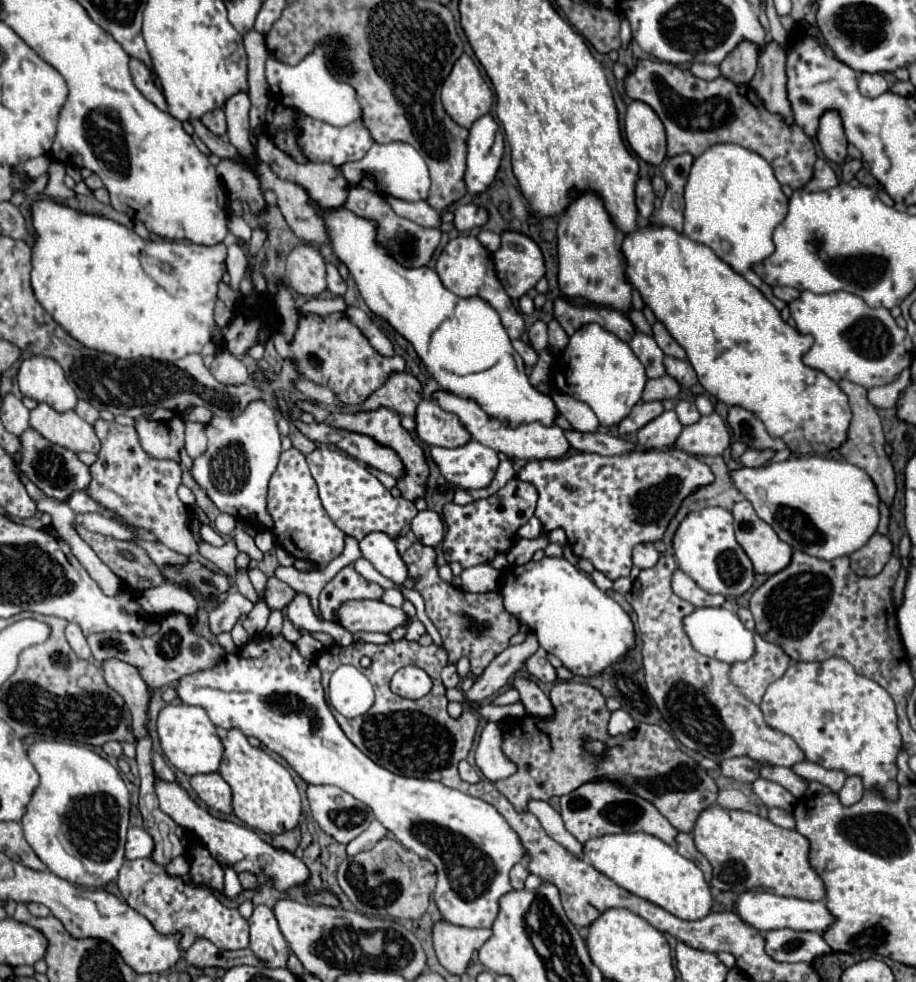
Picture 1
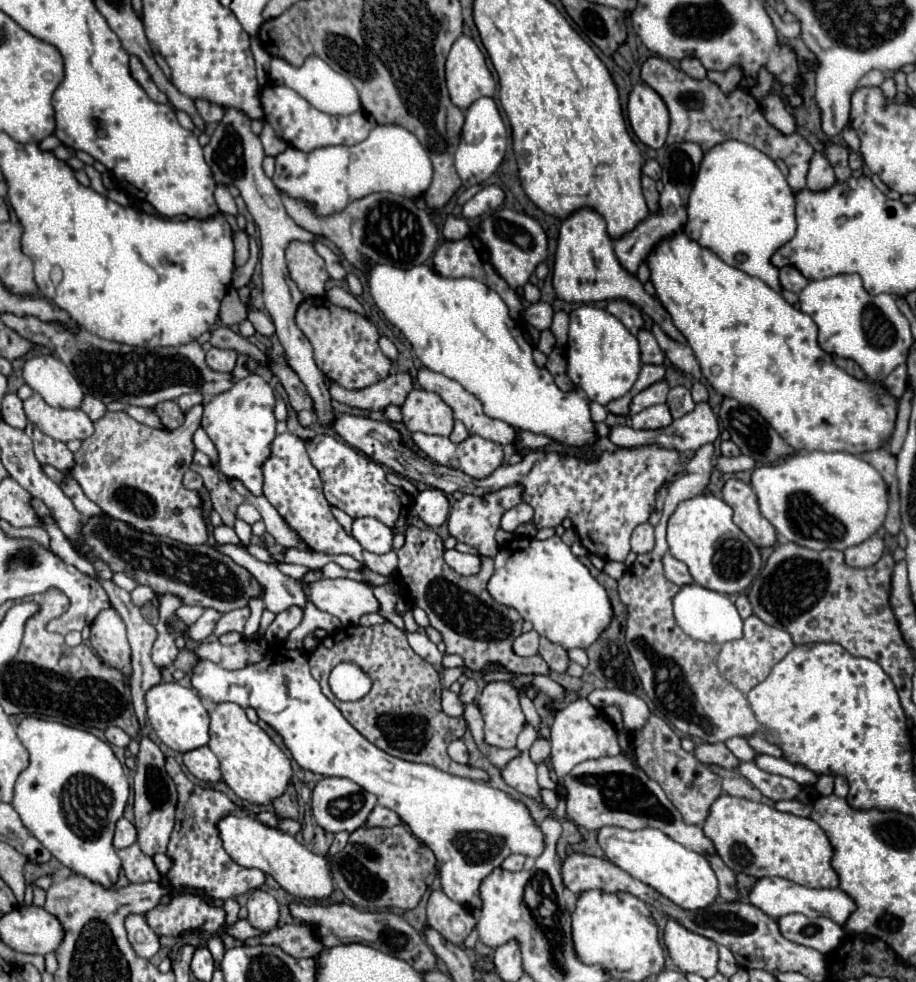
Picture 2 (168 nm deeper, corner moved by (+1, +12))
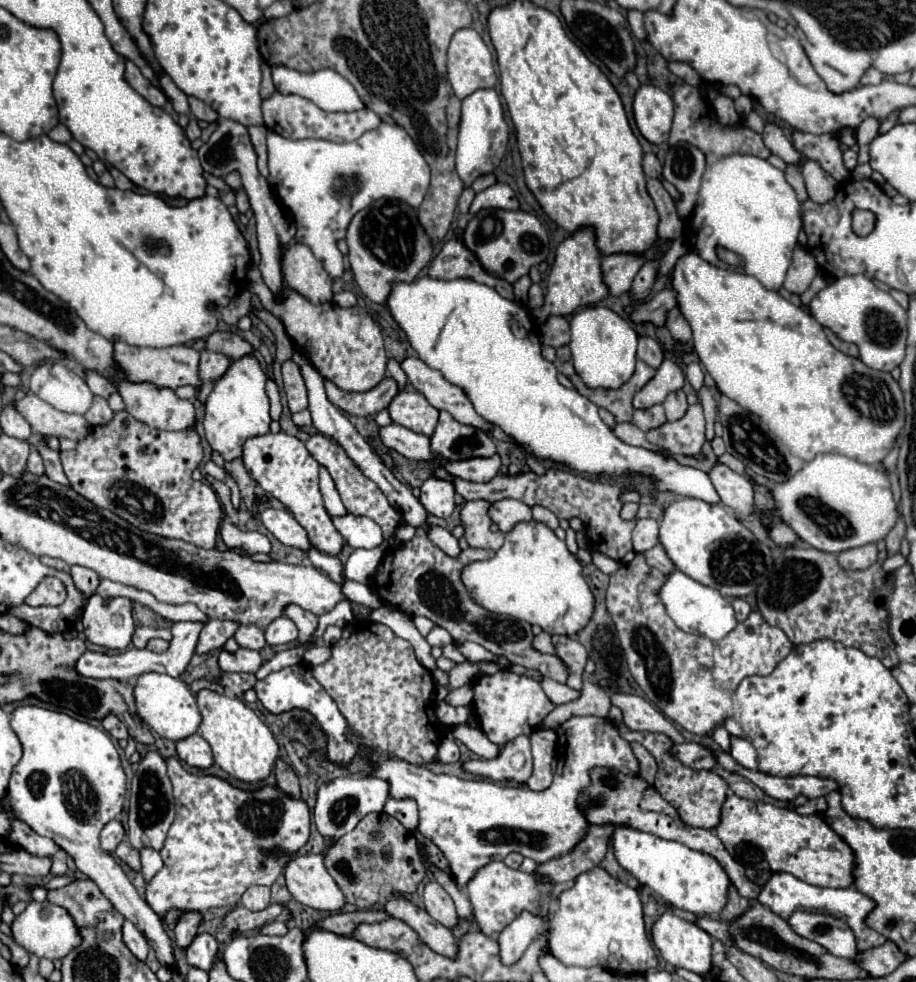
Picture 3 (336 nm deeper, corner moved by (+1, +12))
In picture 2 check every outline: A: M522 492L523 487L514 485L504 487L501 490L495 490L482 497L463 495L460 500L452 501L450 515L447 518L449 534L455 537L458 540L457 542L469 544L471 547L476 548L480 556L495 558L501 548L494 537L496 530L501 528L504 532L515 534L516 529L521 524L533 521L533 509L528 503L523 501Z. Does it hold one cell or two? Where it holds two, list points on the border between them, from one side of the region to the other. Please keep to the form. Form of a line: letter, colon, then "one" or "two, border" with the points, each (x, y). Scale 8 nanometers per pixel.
A: two, border (522, 501), (510, 507), (500, 517), (500, 527)

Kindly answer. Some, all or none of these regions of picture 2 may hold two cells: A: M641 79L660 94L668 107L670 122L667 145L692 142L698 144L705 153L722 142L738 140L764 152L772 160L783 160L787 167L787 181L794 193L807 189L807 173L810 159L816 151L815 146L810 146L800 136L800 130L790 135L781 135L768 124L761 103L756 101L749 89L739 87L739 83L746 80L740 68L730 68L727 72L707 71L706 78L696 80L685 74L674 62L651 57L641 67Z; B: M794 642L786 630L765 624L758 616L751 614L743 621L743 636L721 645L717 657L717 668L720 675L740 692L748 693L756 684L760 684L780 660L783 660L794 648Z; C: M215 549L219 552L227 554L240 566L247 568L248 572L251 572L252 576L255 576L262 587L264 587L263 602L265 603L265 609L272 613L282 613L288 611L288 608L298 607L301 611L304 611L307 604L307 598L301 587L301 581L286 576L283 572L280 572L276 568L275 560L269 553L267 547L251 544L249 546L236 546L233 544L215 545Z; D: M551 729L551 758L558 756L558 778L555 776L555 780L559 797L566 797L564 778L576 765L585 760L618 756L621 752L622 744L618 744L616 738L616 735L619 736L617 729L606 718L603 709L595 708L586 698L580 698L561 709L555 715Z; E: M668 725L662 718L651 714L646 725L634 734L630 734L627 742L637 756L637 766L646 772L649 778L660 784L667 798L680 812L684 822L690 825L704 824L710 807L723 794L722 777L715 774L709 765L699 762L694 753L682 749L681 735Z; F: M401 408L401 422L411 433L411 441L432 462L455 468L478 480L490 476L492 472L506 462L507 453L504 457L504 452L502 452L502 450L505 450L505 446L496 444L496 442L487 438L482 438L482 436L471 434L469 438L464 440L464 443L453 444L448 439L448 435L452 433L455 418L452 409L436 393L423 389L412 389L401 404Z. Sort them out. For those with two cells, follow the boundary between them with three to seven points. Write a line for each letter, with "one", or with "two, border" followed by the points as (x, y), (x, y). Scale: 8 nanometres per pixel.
A: two, border (706, 78), (724, 93), (729, 93), (738, 87)
B: one
C: two, border (245, 547), (253, 557), (261, 561), (274, 563)
D: one
E: one
F: two, border (411, 433), (413, 431), (421, 431), (447, 437)

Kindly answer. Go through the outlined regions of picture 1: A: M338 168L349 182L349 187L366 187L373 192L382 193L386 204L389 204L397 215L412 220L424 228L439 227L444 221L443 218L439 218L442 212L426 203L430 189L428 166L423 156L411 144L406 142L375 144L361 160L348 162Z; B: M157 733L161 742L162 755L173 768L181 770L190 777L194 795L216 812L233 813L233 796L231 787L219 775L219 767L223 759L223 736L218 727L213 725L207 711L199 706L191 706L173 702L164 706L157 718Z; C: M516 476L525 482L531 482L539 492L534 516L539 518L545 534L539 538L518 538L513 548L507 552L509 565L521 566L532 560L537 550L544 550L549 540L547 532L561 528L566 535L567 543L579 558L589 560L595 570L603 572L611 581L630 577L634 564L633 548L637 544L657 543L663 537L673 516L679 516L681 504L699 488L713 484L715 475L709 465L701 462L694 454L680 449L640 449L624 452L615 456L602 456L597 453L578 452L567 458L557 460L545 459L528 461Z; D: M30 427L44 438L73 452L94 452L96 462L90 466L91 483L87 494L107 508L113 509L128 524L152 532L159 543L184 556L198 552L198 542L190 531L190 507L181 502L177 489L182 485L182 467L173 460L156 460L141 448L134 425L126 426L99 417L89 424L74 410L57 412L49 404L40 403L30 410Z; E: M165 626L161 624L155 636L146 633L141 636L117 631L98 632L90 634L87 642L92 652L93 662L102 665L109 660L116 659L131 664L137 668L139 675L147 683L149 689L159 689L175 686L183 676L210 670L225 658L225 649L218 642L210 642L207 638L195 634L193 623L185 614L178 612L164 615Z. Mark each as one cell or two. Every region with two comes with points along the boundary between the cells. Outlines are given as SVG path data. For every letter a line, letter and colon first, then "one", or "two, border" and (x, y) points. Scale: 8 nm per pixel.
A: two, border (383, 196), (387, 192), (401, 199), (425, 200)
B: two, border (217, 773), (215, 771), (197, 773), (190, 777)
C: one
D: two, border (94, 425), (94, 432), (100, 442), (96, 455)
E: one

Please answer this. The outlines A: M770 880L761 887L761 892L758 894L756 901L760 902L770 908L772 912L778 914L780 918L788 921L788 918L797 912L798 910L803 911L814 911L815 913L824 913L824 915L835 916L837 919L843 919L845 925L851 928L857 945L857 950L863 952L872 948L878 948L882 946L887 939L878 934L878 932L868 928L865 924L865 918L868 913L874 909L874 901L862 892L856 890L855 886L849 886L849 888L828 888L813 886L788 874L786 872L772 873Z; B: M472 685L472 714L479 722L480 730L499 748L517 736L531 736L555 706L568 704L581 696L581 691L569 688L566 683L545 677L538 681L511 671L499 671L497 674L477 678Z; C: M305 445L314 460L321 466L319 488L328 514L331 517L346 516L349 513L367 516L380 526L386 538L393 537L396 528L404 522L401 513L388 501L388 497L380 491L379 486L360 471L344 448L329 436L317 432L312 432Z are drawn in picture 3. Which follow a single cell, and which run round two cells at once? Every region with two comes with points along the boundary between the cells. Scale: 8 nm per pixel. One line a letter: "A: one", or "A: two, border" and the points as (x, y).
A: one
B: two, border (539, 681), (543, 693), (555, 705)
C: two, border (321, 467), (329, 473), (341, 503), (348, 513)

